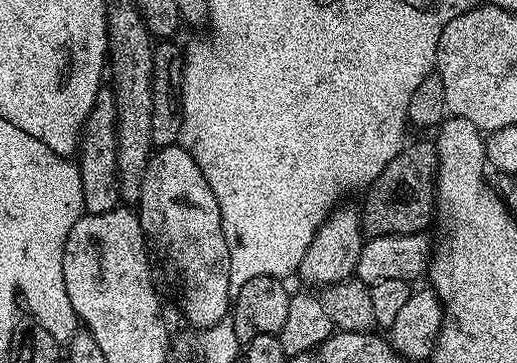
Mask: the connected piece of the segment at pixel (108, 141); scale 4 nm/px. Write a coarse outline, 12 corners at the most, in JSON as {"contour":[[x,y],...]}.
{"contour":[[100,87],[79,137],[84,213],[120,207],[117,102]]}

